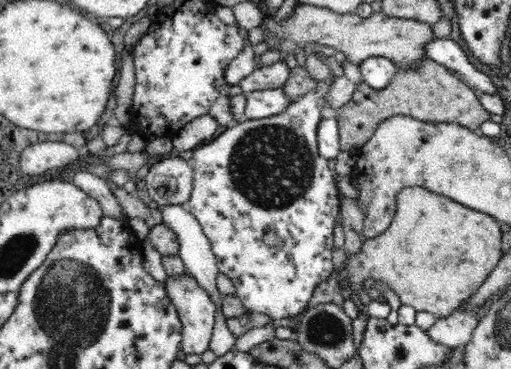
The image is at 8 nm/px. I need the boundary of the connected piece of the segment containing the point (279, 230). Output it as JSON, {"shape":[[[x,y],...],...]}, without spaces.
{"shape":[[[332,75],[326,81],[320,81],[314,91],[310,91],[304,97],[296,99],[284,113],[280,113],[276,117],[270,117],[270,119],[256,119],[256,121],[248,119],[246,123],[236,125],[234,129],[224,129],[212,143],[208,143],[204,147],[196,147],[192,151],[194,187],[192,187],[188,203],[184,207],[202,225],[202,231],[206,233],[206,237],[208,237],[208,241],[212,245],[212,253],[216,257],[220,273],[226,273],[232,279],[232,283],[236,285],[238,297],[242,299],[246,311],[248,313],[264,313],[264,315],[268,315],[274,321],[278,321],[278,319],[290,319],[290,317],[300,315],[308,307],[308,301],[314,295],[314,289],[334,273],[334,267],[332,267],[334,265],[332,263],[332,249],[336,247],[334,245],[334,229],[336,229],[336,221],[340,217],[342,201],[340,201],[340,193],[338,193],[338,187],[336,187],[330,163],[328,163],[328,159],[322,159],[322,155],[320,155],[318,135],[316,135],[318,127],[322,123],[322,117],[328,115],[328,111],[326,111],[326,93],[330,91],[330,85],[332,85]]]}

